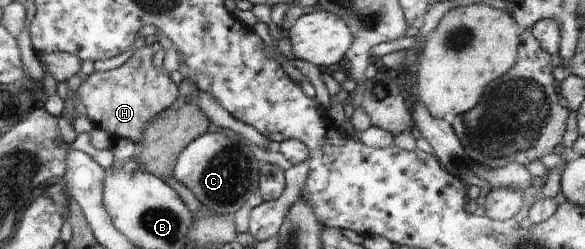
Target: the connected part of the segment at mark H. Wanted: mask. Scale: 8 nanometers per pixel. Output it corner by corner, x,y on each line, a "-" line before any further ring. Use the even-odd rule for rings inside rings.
137,48
135,54
120,67
95,71
80,85
75,95
81,99
89,120
115,139
131,139
136,145
144,135
148,123
164,109
176,103
177,85
165,71
157,71
151,65
151,48

